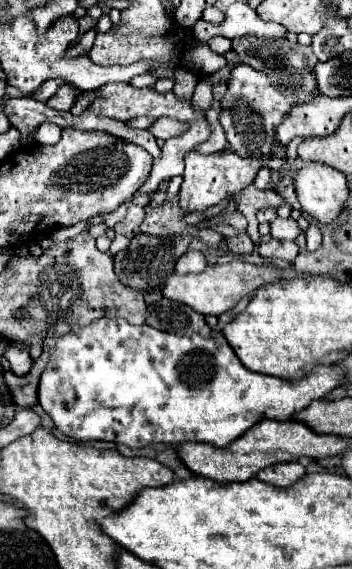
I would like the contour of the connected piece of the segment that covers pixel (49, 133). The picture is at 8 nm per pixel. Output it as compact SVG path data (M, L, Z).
M42 124L36 130L36 142L40 142L40 144L54 144L54 142L60 140L60 134L62 134L60 126L56 126L56 124Z

